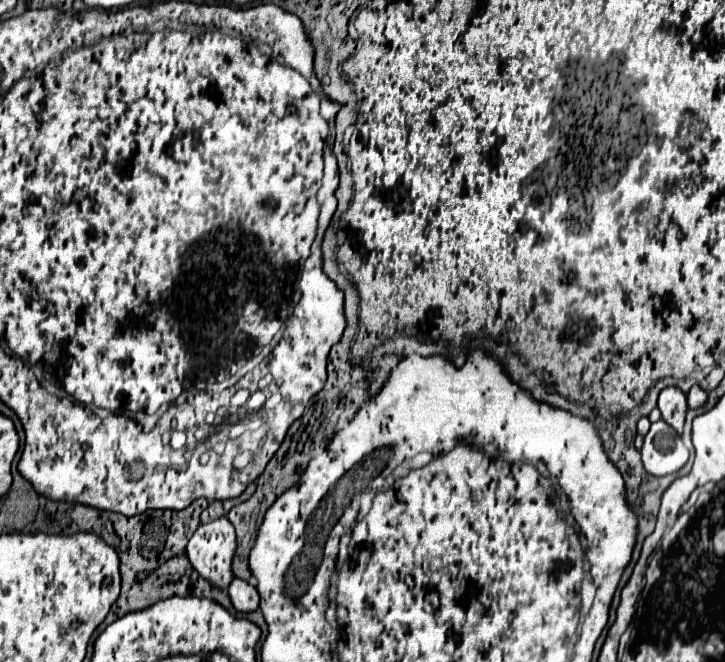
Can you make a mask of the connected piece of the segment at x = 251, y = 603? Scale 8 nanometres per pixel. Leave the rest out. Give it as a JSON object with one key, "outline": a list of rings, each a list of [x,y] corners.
{"outline":[[[234,579],[230,585],[228,585],[228,597],[234,605],[236,611],[242,611],[242,613],[250,613],[250,611],[256,611],[258,609],[258,591],[242,581],[242,579]]]}

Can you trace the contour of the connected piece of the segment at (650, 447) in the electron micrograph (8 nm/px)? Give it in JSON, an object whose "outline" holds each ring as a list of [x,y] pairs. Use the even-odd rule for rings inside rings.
{"outline":[[[662,419],[652,423],[642,447],[642,461],[648,473],[658,477],[678,473],[686,465],[688,455],[688,447],[672,427]]]}

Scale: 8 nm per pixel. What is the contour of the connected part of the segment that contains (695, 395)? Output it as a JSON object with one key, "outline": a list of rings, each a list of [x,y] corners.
{"outline":[[[692,387],[690,389],[690,393],[688,393],[688,405],[690,405],[690,409],[698,409],[698,407],[702,407],[704,403],[706,403],[706,399],[708,399],[708,395],[706,395],[706,391],[702,389],[702,387]]]}

